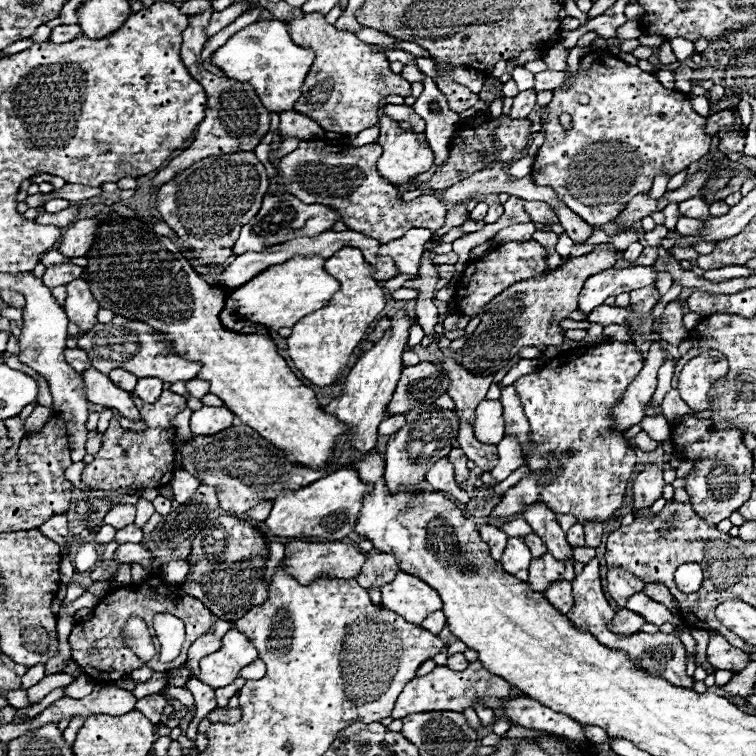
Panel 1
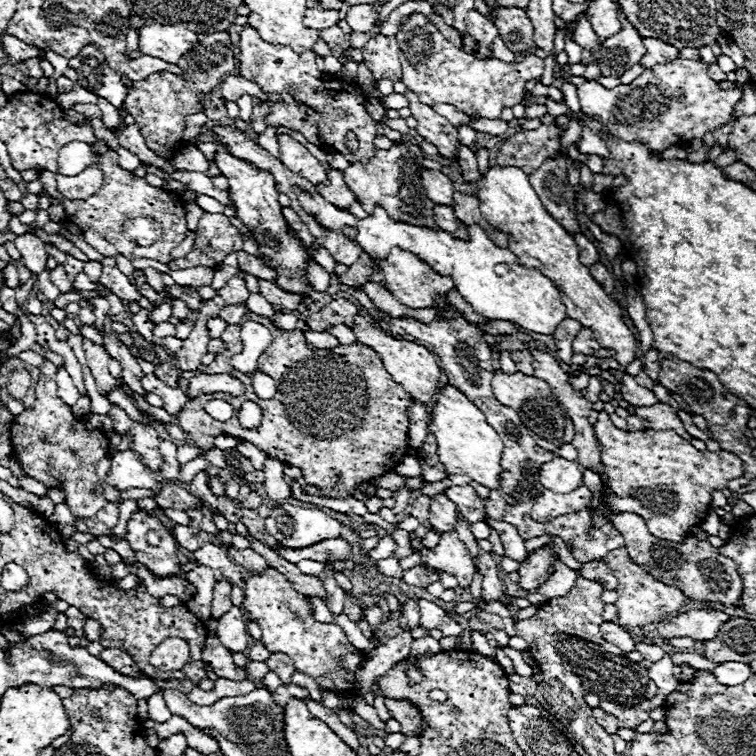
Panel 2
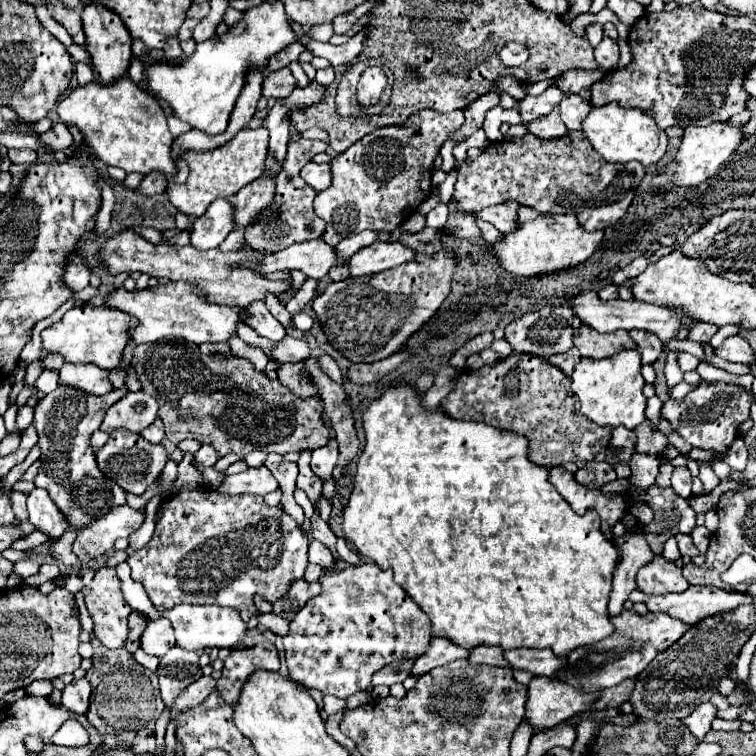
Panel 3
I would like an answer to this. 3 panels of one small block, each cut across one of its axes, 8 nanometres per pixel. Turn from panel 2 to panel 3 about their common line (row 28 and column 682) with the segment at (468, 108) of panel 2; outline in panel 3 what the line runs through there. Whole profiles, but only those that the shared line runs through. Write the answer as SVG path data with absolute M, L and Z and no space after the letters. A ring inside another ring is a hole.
M712 382L700 384L694 392L690 392L682 402L668 400L662 406L662 416L670 422L670 426L692 446L700 450L714 452L714 460L722 460L738 438L738 426L750 418L750 404L754 396L744 392L740 386Z

